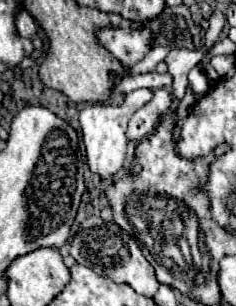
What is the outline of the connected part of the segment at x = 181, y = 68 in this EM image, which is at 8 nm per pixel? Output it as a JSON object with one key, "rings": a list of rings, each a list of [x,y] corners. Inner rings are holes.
{"rings":[[[173,48],[165,62],[169,66],[169,74],[173,76],[173,96],[179,100],[187,92],[187,74],[189,70],[199,64],[207,56],[207,48],[187,50],[187,48]]]}

